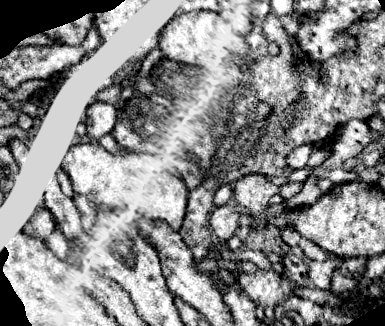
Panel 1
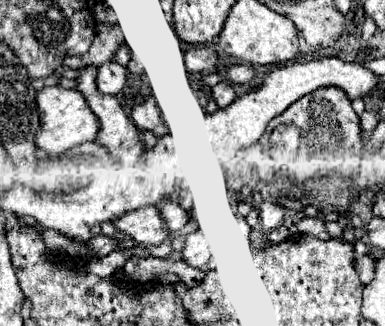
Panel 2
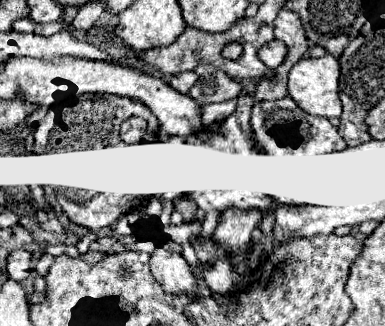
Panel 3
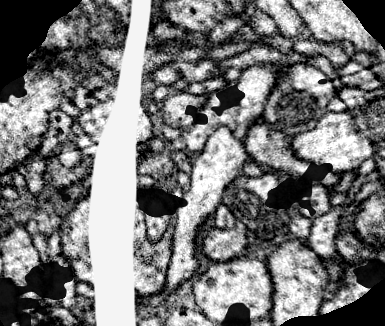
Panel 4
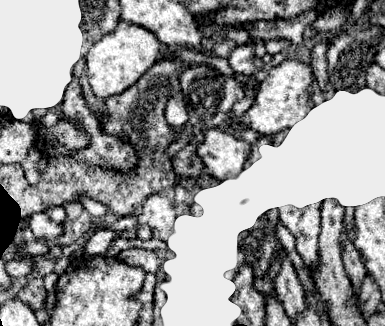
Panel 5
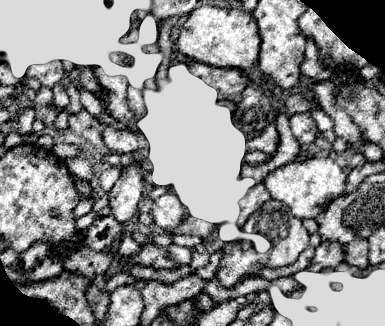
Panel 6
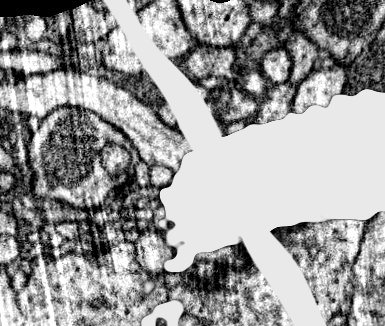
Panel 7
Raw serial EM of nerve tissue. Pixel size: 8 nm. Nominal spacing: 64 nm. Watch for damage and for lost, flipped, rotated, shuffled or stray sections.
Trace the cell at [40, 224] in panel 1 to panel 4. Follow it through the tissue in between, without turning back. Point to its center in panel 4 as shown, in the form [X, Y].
[381, 67]

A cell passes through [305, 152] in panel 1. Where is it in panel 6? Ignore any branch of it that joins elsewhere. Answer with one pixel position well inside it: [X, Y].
[87, 99]

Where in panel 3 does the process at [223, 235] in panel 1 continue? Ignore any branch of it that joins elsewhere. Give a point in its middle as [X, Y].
[232, 227]

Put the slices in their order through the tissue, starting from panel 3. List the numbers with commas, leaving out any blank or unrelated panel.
3, 7, 2, 4, 6, 5, 1

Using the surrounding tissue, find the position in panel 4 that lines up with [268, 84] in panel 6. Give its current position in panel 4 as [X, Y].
[274, 244]

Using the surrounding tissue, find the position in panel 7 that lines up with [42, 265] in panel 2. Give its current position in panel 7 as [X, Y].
[331, 248]

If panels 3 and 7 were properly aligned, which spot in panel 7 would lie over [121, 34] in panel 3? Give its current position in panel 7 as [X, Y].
[113, 51]

